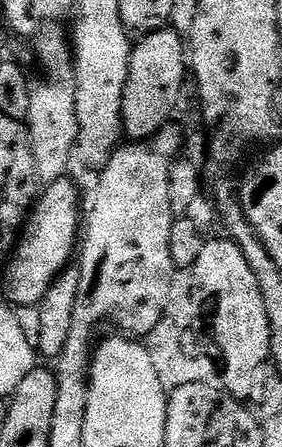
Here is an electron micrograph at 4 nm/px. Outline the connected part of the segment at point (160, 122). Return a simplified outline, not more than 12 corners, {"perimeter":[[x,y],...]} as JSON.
{"perimeter":[[161,28],[130,49],[122,132],[167,127],[188,84],[188,44]]}

